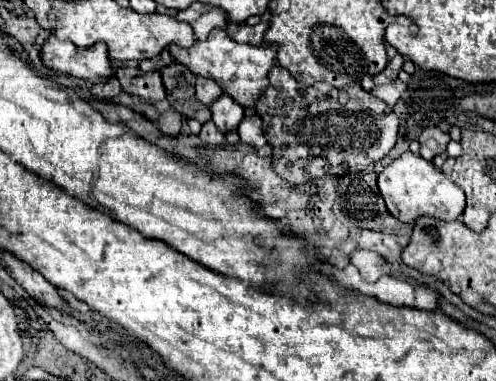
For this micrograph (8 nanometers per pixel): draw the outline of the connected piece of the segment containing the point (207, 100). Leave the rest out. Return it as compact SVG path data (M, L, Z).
M197 76L197 98L205 104L205 106L211 106L219 96L223 94L223 90L209 78L203 78L203 76Z

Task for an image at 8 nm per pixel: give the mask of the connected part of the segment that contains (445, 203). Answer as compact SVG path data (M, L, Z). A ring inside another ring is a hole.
M405 152L395 158L377 178L377 186L387 204L387 210L399 222L413 222L421 216L431 216L439 220L457 220L465 210L465 194L463 190L445 178L445 174L435 168L431 162L421 158L419 154Z

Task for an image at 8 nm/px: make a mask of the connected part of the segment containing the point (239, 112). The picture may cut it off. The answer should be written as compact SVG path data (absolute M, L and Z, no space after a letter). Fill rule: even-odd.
M223 94L213 106L211 106L211 114L213 114L213 122L221 132L231 132L237 130L239 122L245 116L245 110L227 94Z

